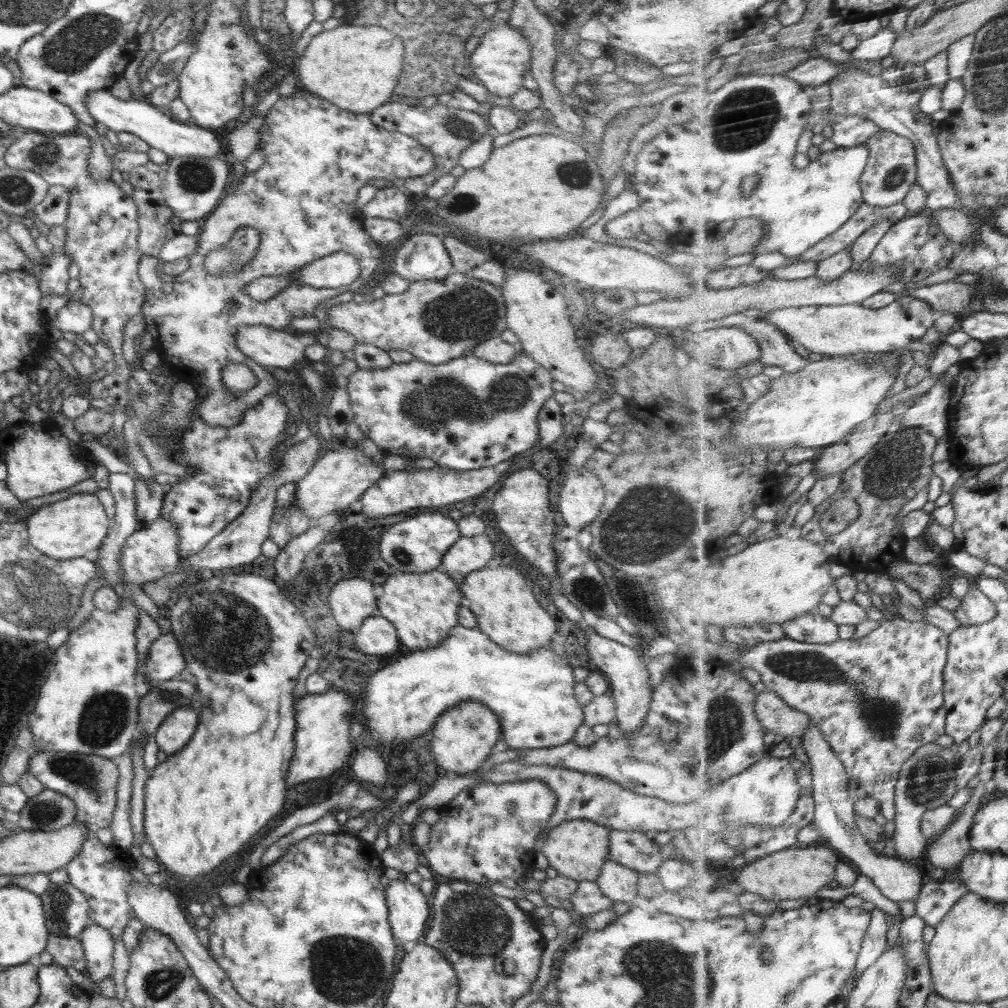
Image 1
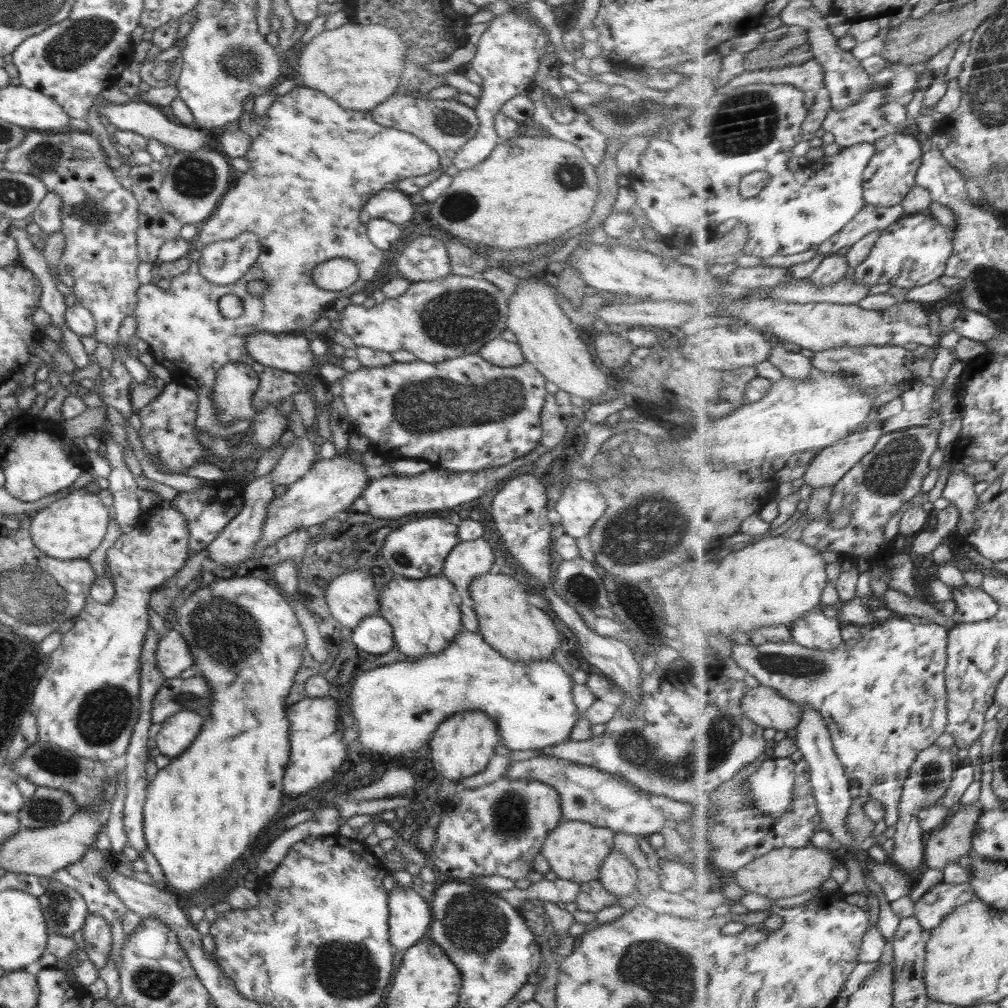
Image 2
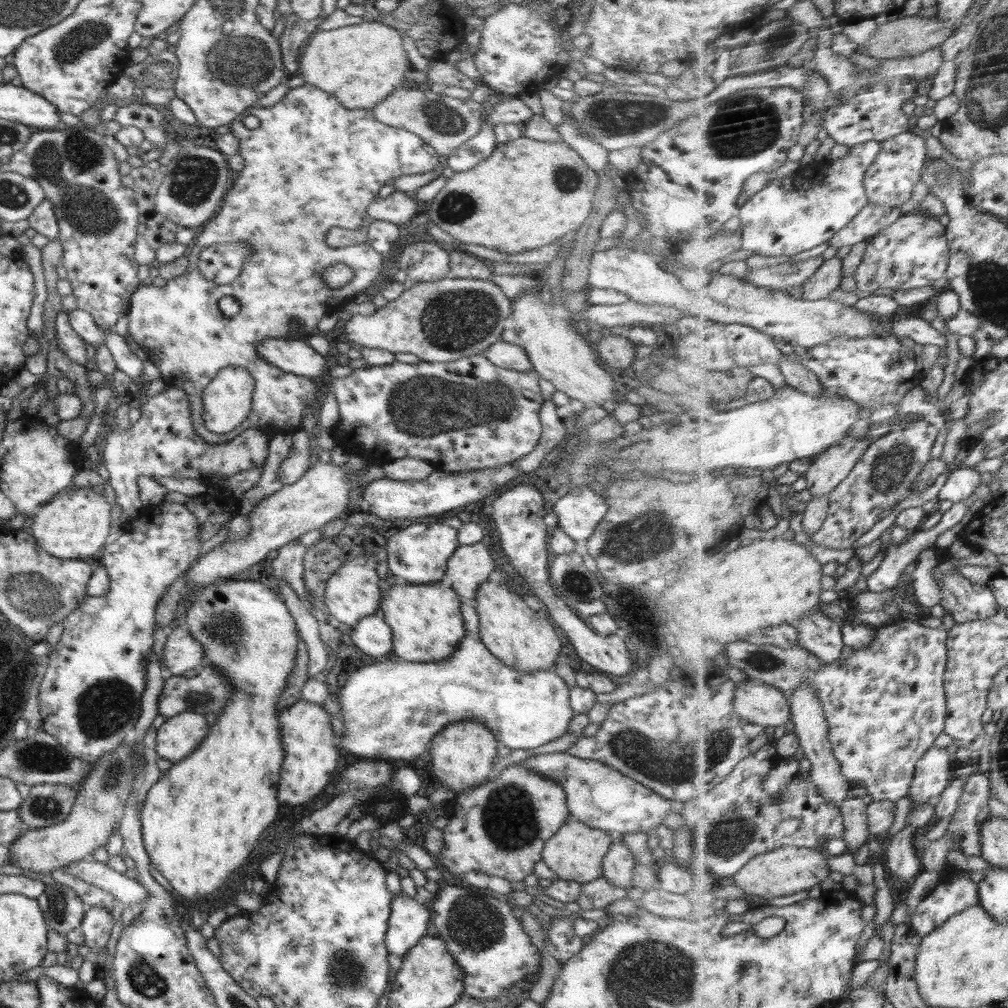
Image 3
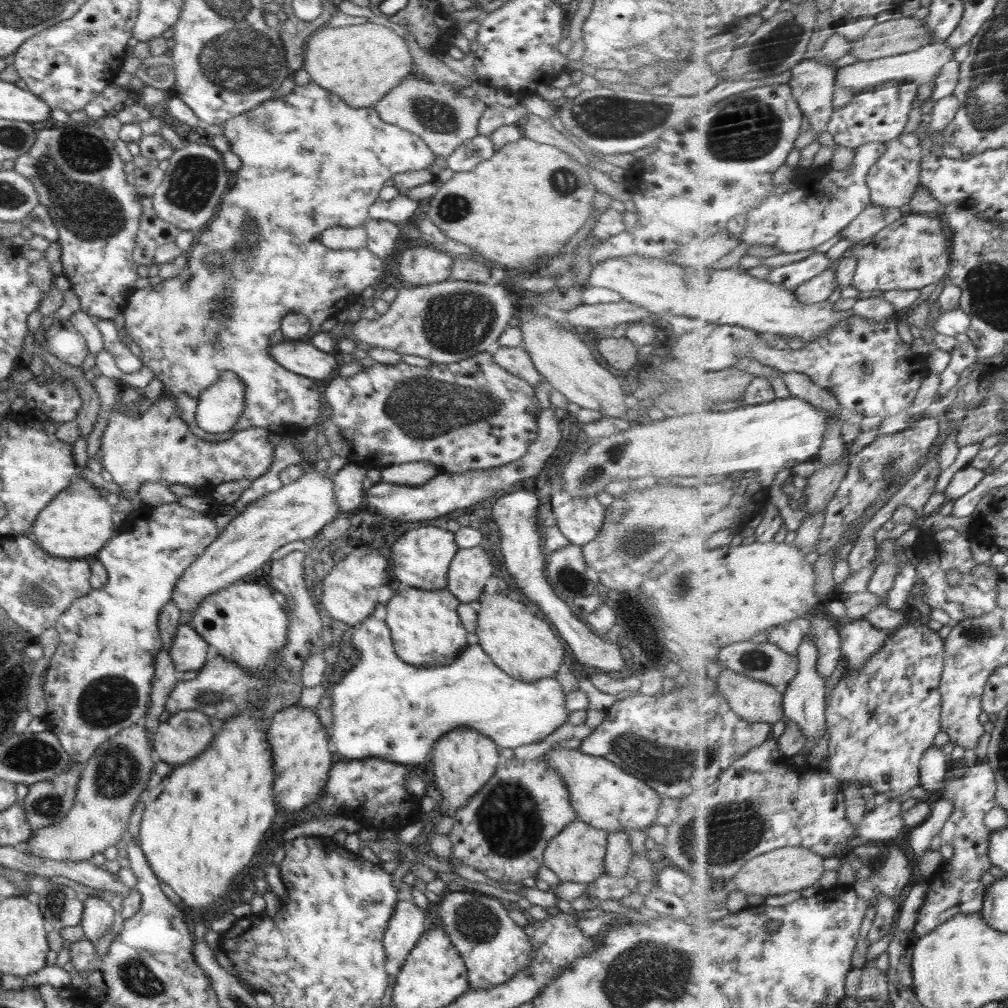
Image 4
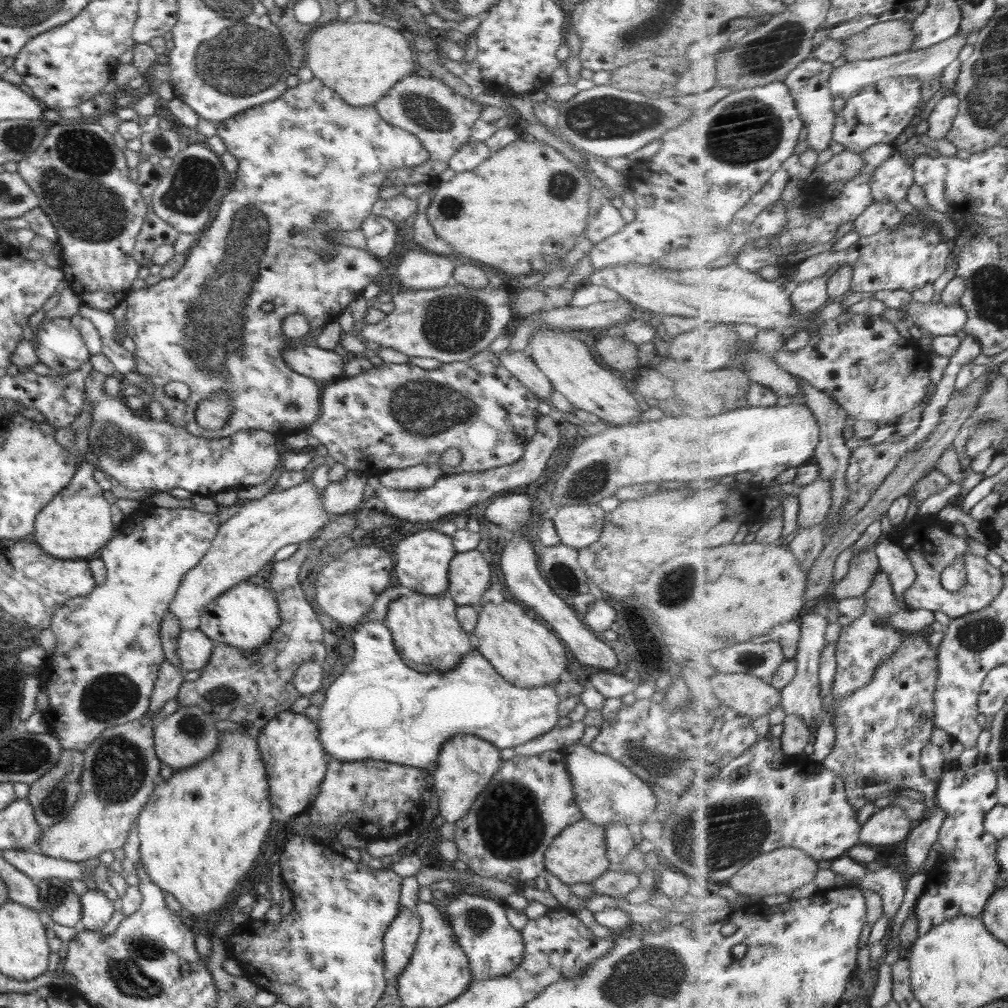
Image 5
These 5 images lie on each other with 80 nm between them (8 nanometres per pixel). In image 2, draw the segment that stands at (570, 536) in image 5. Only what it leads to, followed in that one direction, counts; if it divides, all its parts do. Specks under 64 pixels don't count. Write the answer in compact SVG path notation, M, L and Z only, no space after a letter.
M574 479L564 488L555 509L564 532L579 539L590 534L606 507L604 496L591 480Z

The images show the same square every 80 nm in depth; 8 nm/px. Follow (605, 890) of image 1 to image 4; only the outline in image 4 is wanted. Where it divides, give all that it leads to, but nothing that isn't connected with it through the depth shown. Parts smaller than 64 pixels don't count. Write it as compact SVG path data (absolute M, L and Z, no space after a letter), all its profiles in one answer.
M621 830L608 831L608 834L604 861L606 874L622 878L627 874L626 867L630 865L630 859L634 854L629 836L627 832Z

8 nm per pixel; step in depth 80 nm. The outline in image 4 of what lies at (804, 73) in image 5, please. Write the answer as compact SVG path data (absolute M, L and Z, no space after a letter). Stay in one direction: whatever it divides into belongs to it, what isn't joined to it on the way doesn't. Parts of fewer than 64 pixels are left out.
M806 60L798 63L792 70L794 94L800 101L802 110L816 129L817 139L827 131L827 126L836 112L836 96L839 71L827 61Z

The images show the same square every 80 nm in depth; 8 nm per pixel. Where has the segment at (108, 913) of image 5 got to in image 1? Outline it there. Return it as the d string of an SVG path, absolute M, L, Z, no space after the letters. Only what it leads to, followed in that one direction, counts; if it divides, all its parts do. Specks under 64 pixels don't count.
M90 924L84 928L78 940L83 948L85 969L94 984L112 978L114 972L112 954L115 944L112 935L100 925Z

